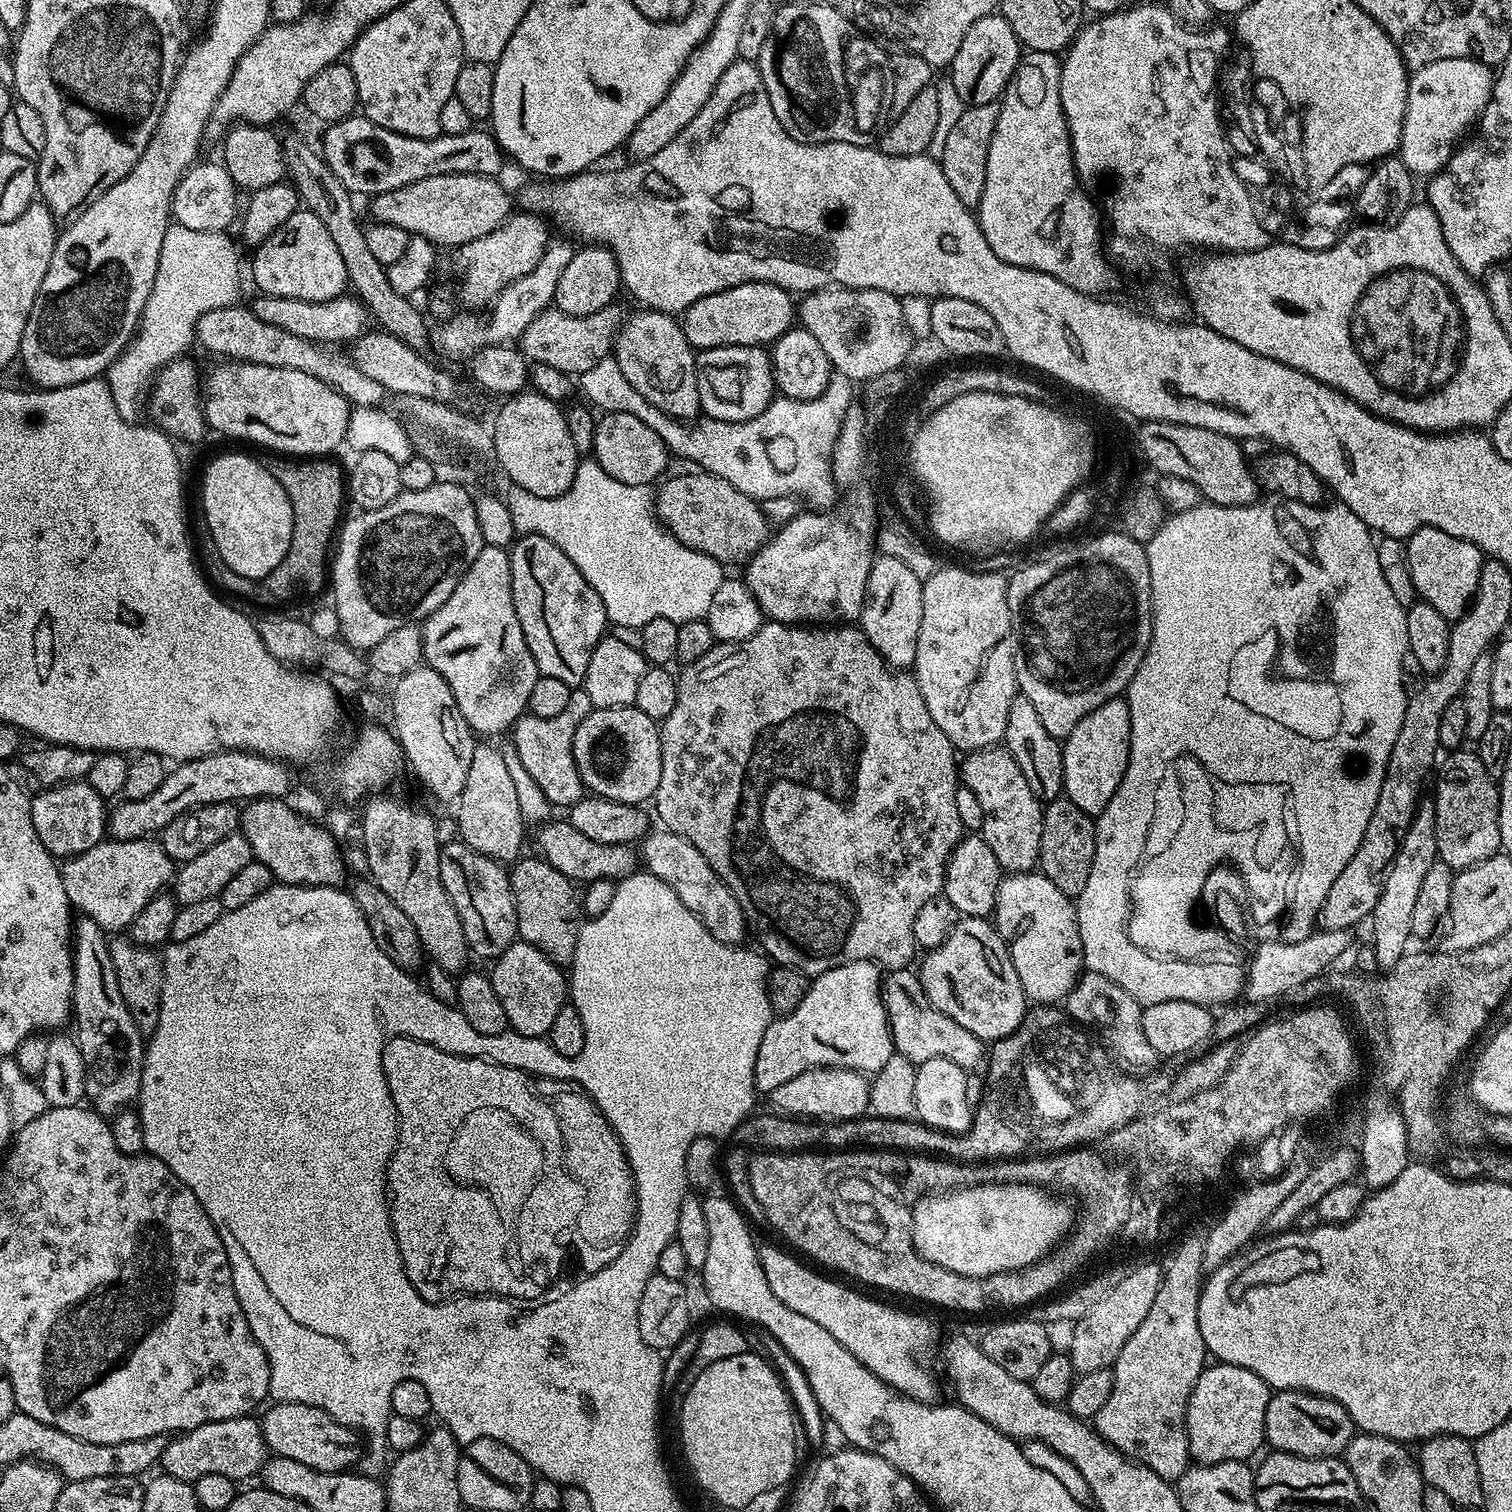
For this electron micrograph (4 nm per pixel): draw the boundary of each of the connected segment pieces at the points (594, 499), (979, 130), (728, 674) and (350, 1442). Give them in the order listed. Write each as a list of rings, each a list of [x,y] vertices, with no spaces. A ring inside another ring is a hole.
[[[586,458],[577,465],[574,482],[560,496],[538,498],[534,494],[515,486],[509,487],[509,489],[508,496],[506,495],[506,503],[510,510],[510,518],[514,518],[517,533],[550,538],[550,542],[554,542],[554,546],[558,546],[558,550],[562,550],[562,554],[566,554],[566,558],[570,558],[570,562],[574,562],[574,566],[578,566],[582,578],[586,578],[586,582],[590,582],[590,586],[594,586],[598,598],[602,598],[602,606],[608,615],[609,625],[641,629],[646,622],[654,622],[654,618],[670,618],[670,622],[681,624],[687,620],[703,620],[707,617],[710,602],[713,600],[720,583],[726,579],[725,569],[714,558],[703,556],[700,551],[690,550],[684,543],[678,542],[672,532],[660,523],[655,511],[655,495],[649,485],[630,486],[629,483],[619,482],[616,478],[611,478],[610,474],[606,474],[594,460]],[[608,524],[616,524],[616,532],[620,532],[620,540],[624,540],[624,548],[620,548],[620,556],[612,556],[612,548],[616,548],[616,536],[612,536],[612,528],[608,528]],[[604,540],[612,540],[612,548],[604,548]],[[632,564],[680,564],[680,584],[676,584],[676,588],[672,588],[672,592],[664,592],[664,588],[660,588],[660,592],[656,592],[656,584],[664,584],[664,576],[660,576],[660,580],[656,580],[656,576],[652,576],[652,568],[632,568]]]
[[[999,103],[974,104],[963,109],[964,113],[943,133],[944,145],[940,148],[938,163],[950,190],[958,194],[958,202],[969,210],[979,209],[980,199],[986,186],[986,158],[990,154],[990,138],[994,126],[998,126]]]
[[[765,622],[760,625],[760,629],[750,638],[745,640],[733,640],[731,642],[718,642],[710,650],[710,654],[702,654],[698,662],[685,664],[679,669],[676,676],[676,689],[678,698],[674,702],[674,710],[660,724],[660,741],[662,742],[662,778],[658,782],[658,790],[654,797],[656,812],[660,815],[659,822],[665,829],[672,831],[676,835],[681,835],[690,842],[695,849],[700,850],[702,857],[706,858],[710,866],[717,872],[717,878],[728,887],[744,912],[744,918],[754,929],[756,936],[760,939],[759,947],[763,955],[769,961],[780,966],[797,968],[809,978],[821,976],[826,970],[834,966],[842,966],[846,962],[858,962],[859,960],[869,960],[871,964],[879,966],[888,972],[896,972],[899,968],[909,967],[917,959],[918,949],[914,938],[914,918],[918,915],[918,910],[922,910],[922,905],[930,902],[930,898],[941,895],[944,890],[944,874],[948,870],[948,860],[952,857],[952,852],[956,849],[966,830],[962,826],[962,818],[958,818],[958,809],[954,802],[954,794],[958,787],[958,750],[942,734],[938,722],[930,718],[930,710],[926,710],[926,698],[922,698],[922,690],[918,690],[918,682],[915,675],[908,670],[897,670],[889,668],[883,658],[870,646],[866,634],[856,626],[801,626],[799,624],[778,624],[775,622]]]
[[[276,1402],[271,1406],[273,1408],[263,1409],[264,1416],[261,1415],[259,1421],[264,1444],[267,1445],[272,1456],[294,1458],[294,1462],[303,1462],[306,1466],[314,1466],[314,1470],[323,1472],[342,1472],[360,1462],[361,1433],[330,1418],[326,1410],[298,1402]]]

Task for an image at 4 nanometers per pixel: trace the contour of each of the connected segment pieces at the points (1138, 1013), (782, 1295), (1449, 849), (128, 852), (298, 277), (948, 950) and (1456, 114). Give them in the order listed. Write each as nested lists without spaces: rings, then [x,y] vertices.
[[[1085,971],[1076,985],[1068,991],[1067,1004],[1067,1015],[1077,1025],[1104,1032],[1115,1059],[1121,1065],[1132,1070],[1152,1070],[1157,1067],[1158,1057],[1154,1046],[1150,1046],[1146,1034],[1142,1034],[1142,1006],[1137,1000],[1130,998],[1130,994],[1122,990],[1122,986],[1110,982],[1110,978],[1102,978],[1102,974]]]
[[[772,1244],[759,1249],[760,1265],[766,1274],[766,1282],[770,1282],[770,1290],[774,1290],[774,1298],[790,1306],[790,1310],[798,1310],[798,1314],[818,1322],[822,1330],[830,1330],[831,1336],[838,1338],[838,1342],[842,1342],[842,1346],[846,1346],[846,1350],[850,1350],[850,1354],[854,1354],[854,1358],[858,1358],[870,1374],[878,1374],[878,1378],[895,1392],[901,1392],[910,1400],[935,1401],[935,1382],[916,1365],[916,1356],[926,1355],[936,1343],[936,1347],[941,1343],[942,1336],[936,1333],[935,1326],[916,1312],[891,1308],[880,1300],[871,1300],[847,1288],[852,1286],[809,1266],[799,1255],[788,1252]]]
[[[1452,750],[1439,761],[1436,780],[1437,857],[1454,870],[1469,868],[1501,851],[1500,789],[1497,777],[1482,766],[1482,758],[1474,750]]]
[[[105,838],[98,846],[67,857],[60,873],[66,898],[80,916],[88,916],[108,934],[120,934],[138,918],[150,898],[161,895],[174,876],[174,861],[155,839],[113,840]]]
[[[307,210],[286,218],[286,222],[255,249],[253,256],[256,257],[252,260],[252,276],[259,291],[270,296],[322,302],[345,295],[349,287],[346,266],[342,254],[338,254],[338,246],[334,246],[334,238],[330,238],[330,230]]]
[[[966,916],[957,920],[946,942],[927,949],[923,956],[918,967],[922,990],[930,1003],[954,1018],[958,1026],[966,1026],[982,1041],[995,1042],[1006,1038],[1022,1022],[1026,1011],[1022,982],[1018,982],[1018,970],[1014,970],[1004,939],[991,919]]]
[[[1471,56],[1442,58],[1442,62],[1430,62],[1430,66],[1417,68],[1409,75],[1398,159],[1412,171],[1413,177],[1431,178],[1446,166],[1448,159],[1456,153],[1466,133],[1479,121],[1485,106],[1490,102],[1493,79],[1493,69],[1480,60],[1473,60]]]

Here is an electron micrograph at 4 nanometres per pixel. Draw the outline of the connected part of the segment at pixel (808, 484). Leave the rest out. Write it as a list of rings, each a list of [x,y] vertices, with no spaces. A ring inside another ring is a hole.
[[[611,355],[602,358],[598,366],[579,376],[578,388],[584,391],[583,399],[593,409],[601,413],[634,414],[634,418],[646,422],[646,426],[650,426],[650,430],[664,440],[673,457],[693,460],[697,469],[726,478],[730,486],[742,490],[742,494],[751,500],[761,502],[783,496],[805,496],[820,504],[838,492],[832,476],[832,451],[846,410],[854,402],[853,381],[844,376],[833,375],[823,394],[813,400],[773,399],[766,410],[758,414],[758,418],[746,422],[722,422],[707,418],[692,423],[675,420],[670,414],[658,410],[658,406],[650,406],[650,402],[646,402],[646,398],[642,398],[630,382],[626,382],[622,370],[618,370],[618,362]]]

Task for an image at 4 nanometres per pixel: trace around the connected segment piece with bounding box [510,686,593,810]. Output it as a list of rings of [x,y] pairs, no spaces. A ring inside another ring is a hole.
[[[582,686],[573,687],[570,702],[562,714],[554,718],[538,718],[525,714],[516,721],[511,729],[512,748],[516,751],[516,760],[524,767],[524,772],[536,783],[536,788],[552,804],[557,804],[561,810],[567,810],[579,802],[586,794],[584,783],[574,762],[572,753],[572,739],[578,731],[582,718],[592,713],[593,706],[590,694]]]

